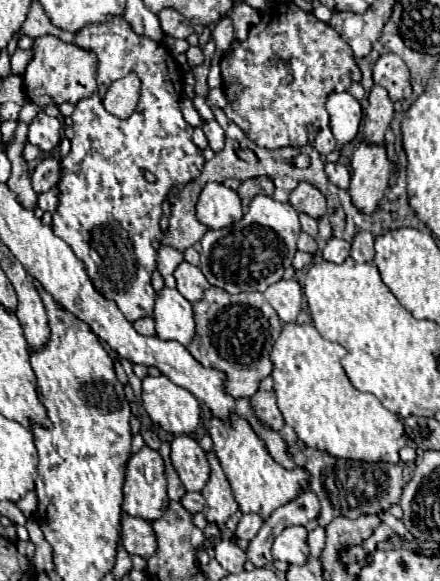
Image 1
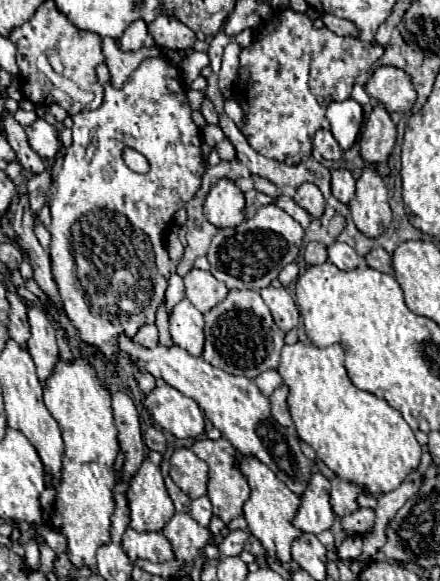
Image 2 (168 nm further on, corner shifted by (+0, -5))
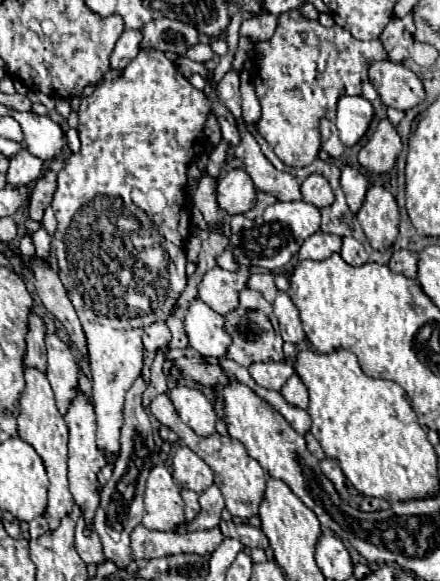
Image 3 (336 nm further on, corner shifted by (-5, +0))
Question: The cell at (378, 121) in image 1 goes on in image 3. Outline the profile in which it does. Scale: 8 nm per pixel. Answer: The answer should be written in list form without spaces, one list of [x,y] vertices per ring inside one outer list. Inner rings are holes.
[[[389,119],[379,121],[375,133],[369,137],[367,145],[359,151],[359,163],[371,173],[387,173],[401,151],[401,137]]]

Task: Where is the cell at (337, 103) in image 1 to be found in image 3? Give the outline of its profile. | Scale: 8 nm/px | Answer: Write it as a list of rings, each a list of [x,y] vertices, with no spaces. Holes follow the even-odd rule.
[[[343,95],[339,99],[337,119],[335,119],[341,141],[349,147],[355,145],[365,135],[365,131],[369,129],[373,115],[375,115],[375,109],[365,97]]]

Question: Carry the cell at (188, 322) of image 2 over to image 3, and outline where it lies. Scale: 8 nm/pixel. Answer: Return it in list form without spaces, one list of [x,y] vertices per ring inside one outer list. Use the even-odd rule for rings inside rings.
[[[195,299],[189,305],[185,331],[191,347],[203,357],[225,357],[231,343],[229,333],[225,331],[225,317],[207,307],[201,299]]]

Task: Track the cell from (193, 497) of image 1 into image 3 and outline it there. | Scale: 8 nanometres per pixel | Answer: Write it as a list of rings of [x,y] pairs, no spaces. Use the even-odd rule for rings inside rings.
[[[211,485],[207,491],[199,495],[201,503],[201,513],[193,521],[185,521],[185,527],[177,527],[175,533],[189,533],[189,531],[199,531],[199,529],[213,529],[221,521],[221,511],[225,507],[223,495],[217,485]]]

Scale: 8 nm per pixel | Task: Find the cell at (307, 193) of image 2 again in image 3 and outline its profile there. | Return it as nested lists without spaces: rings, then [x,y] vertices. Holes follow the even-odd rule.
[[[309,175],[301,183],[301,195],[303,195],[303,201],[313,203],[319,209],[333,203],[333,191],[323,175]]]

